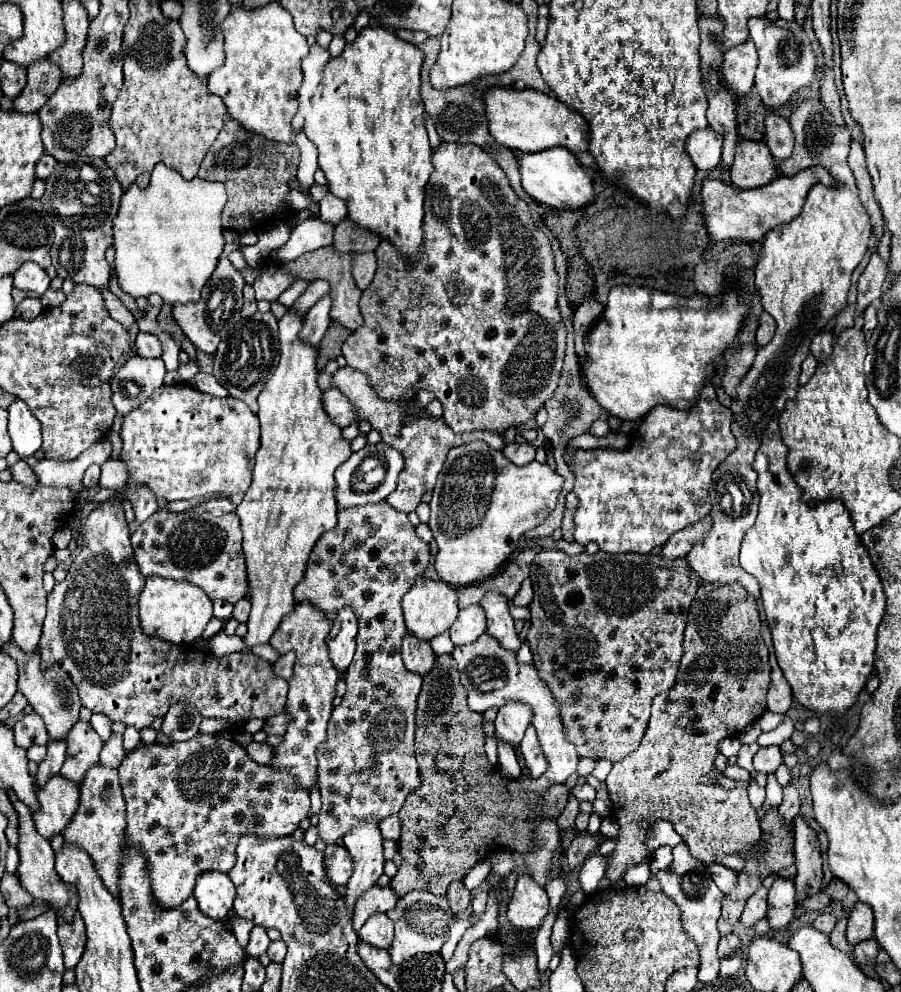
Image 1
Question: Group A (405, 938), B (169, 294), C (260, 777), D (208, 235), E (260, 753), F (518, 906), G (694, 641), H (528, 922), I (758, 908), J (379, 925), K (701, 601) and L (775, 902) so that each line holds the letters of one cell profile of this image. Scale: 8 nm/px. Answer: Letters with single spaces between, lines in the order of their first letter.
A
B D
C
E
F H
G K
I
J
L

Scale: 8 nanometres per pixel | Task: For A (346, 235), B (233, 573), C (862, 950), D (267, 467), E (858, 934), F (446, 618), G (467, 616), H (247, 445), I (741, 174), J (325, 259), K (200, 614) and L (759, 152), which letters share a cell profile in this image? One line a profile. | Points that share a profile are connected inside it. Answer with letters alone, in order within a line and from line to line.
A
B
C
D
E
F
G
H
I L
J
K

